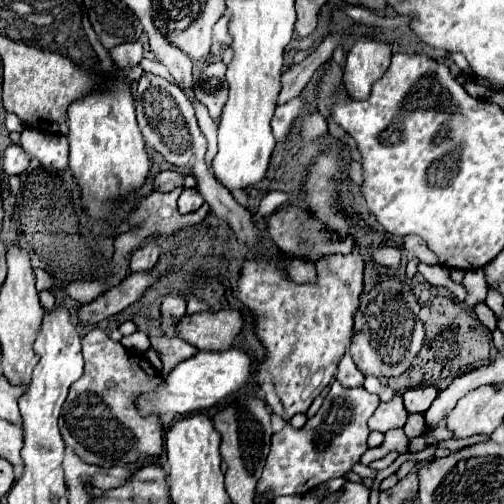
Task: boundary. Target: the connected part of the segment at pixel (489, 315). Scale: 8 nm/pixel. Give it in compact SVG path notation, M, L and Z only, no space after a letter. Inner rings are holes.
M484 302L476 304L476 306L474 306L474 312L476 312L478 320L480 320L486 328L490 328L490 330L496 328L496 316L494 316L494 312L492 312Z

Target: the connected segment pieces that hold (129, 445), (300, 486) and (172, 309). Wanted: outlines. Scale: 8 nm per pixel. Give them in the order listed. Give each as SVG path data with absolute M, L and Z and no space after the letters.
M94 328L82 338L82 356L84 356L84 374L76 380L68 392L66 404L60 416L60 430L66 446L70 446L86 464L94 464L100 468L120 466L126 470L140 468L146 460L154 460L162 454L162 424L158 416L140 416L134 404L134 398L142 392L152 392L162 384L162 376L152 368L152 364L144 356L130 354L120 342L110 340L110 336Z
M338 380L324 392L324 402L314 418L310 418L300 430L286 424L278 434L272 436L272 448L266 458L264 474L258 482L258 492L284 494L308 494L330 478L340 478L360 460L368 450L366 438L370 434L368 418L378 408L380 398L366 392L362 386L346 388Z
M170 292L162 302L162 330L166 336L176 336L174 330L174 316L180 318L186 314L186 298L178 292Z

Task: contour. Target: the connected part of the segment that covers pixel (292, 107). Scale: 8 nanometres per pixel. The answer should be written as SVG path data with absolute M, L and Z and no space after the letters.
M298 96L290 102L286 102L284 106L278 106L274 116L272 116L272 122L270 126L274 128L274 138L276 140L284 140L290 132L290 126L294 122L294 118L304 110L304 100Z

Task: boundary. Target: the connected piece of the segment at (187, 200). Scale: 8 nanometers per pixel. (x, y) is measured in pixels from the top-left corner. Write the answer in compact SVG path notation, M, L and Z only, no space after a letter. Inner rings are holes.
M184 188L180 198L178 198L178 208L180 208L180 214L188 214L188 212L194 212L198 210L200 206L204 204L204 198L192 190L192 188Z

